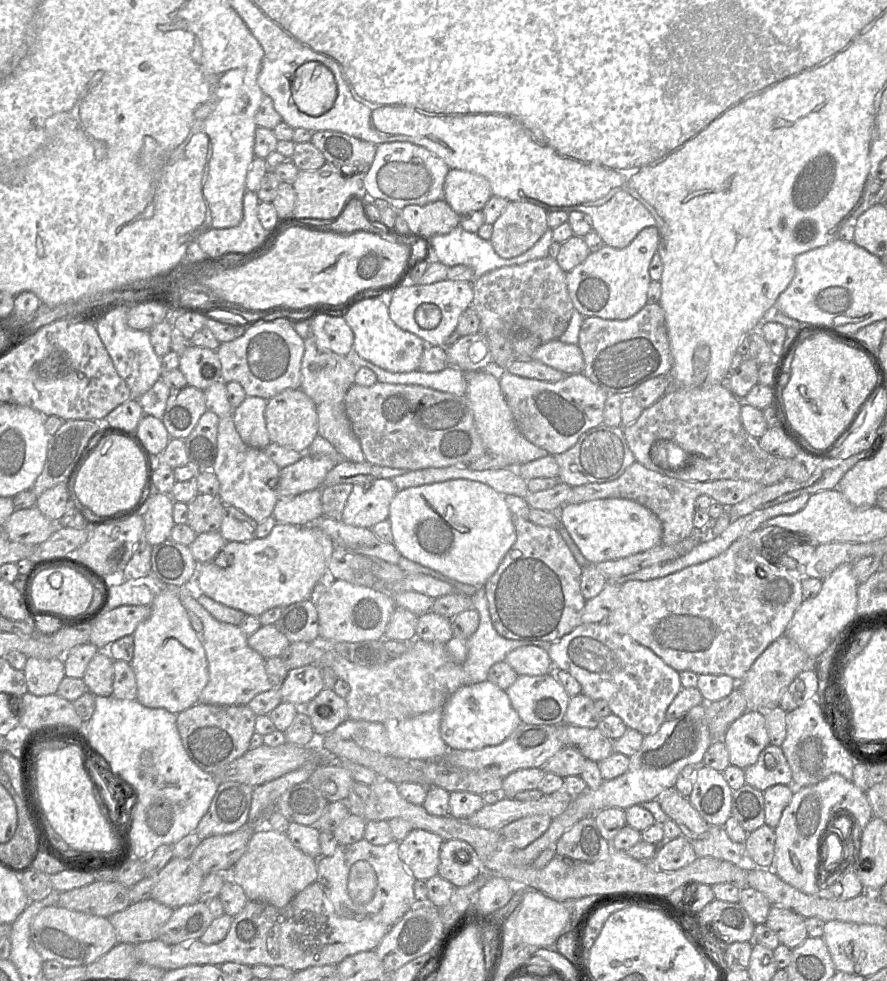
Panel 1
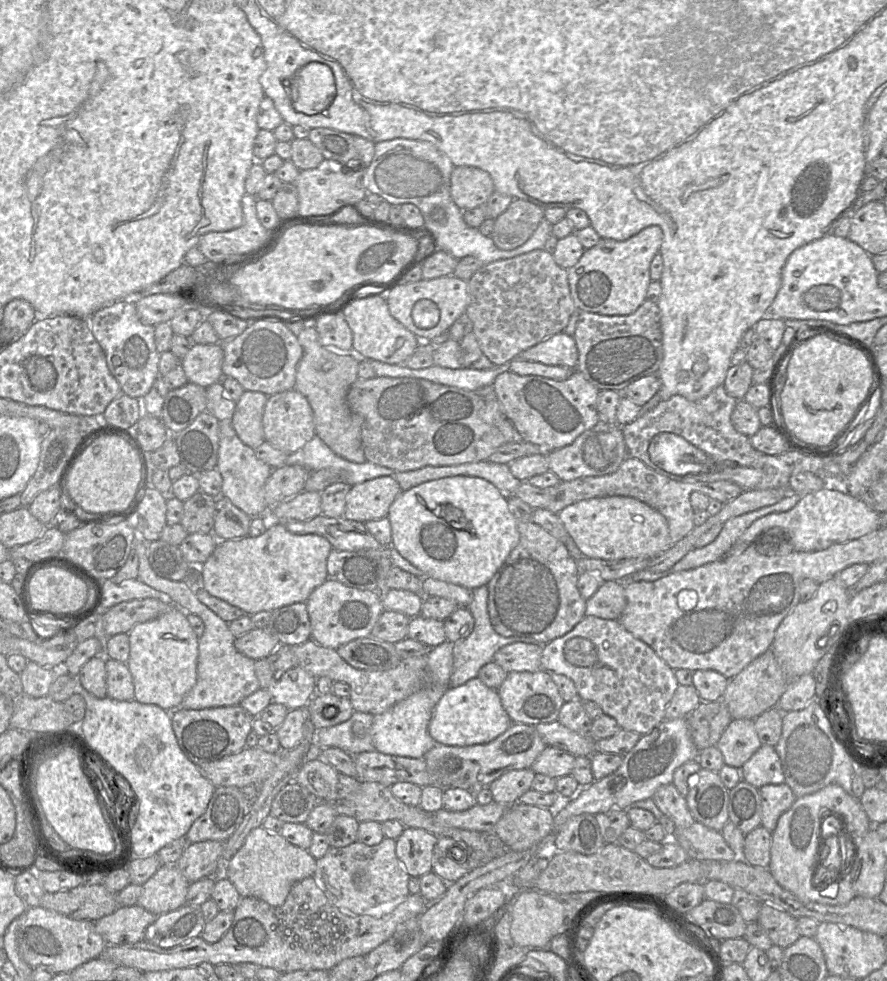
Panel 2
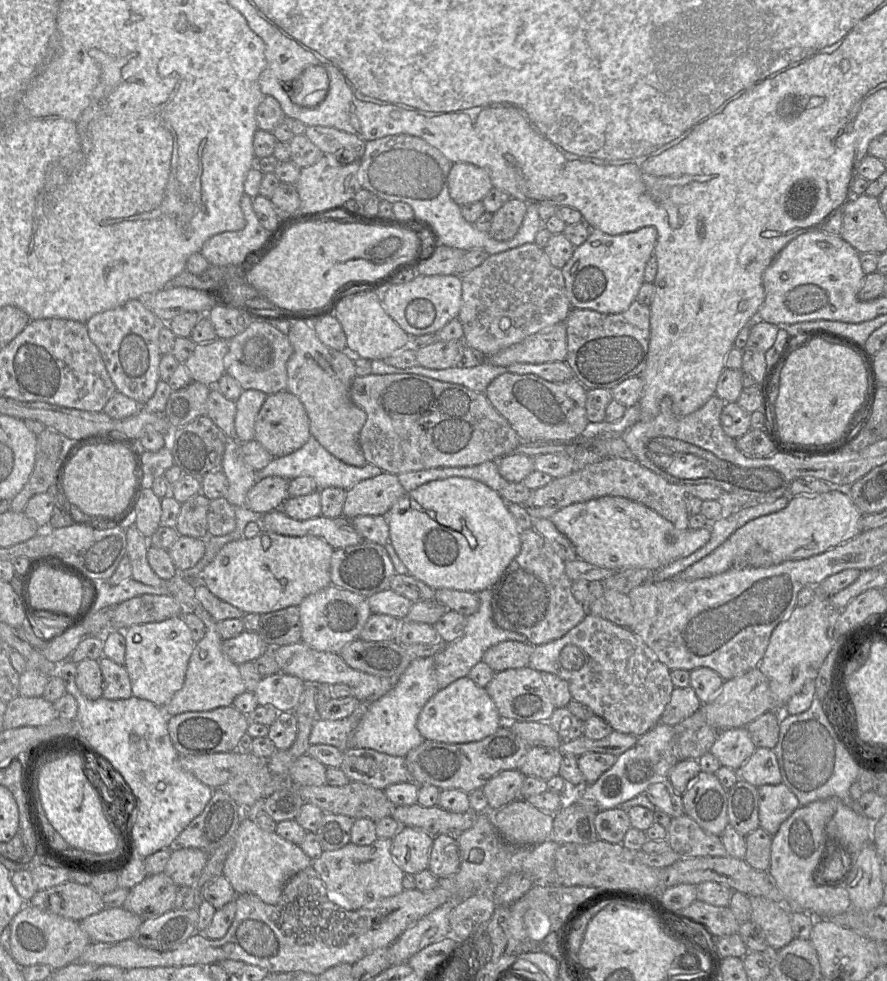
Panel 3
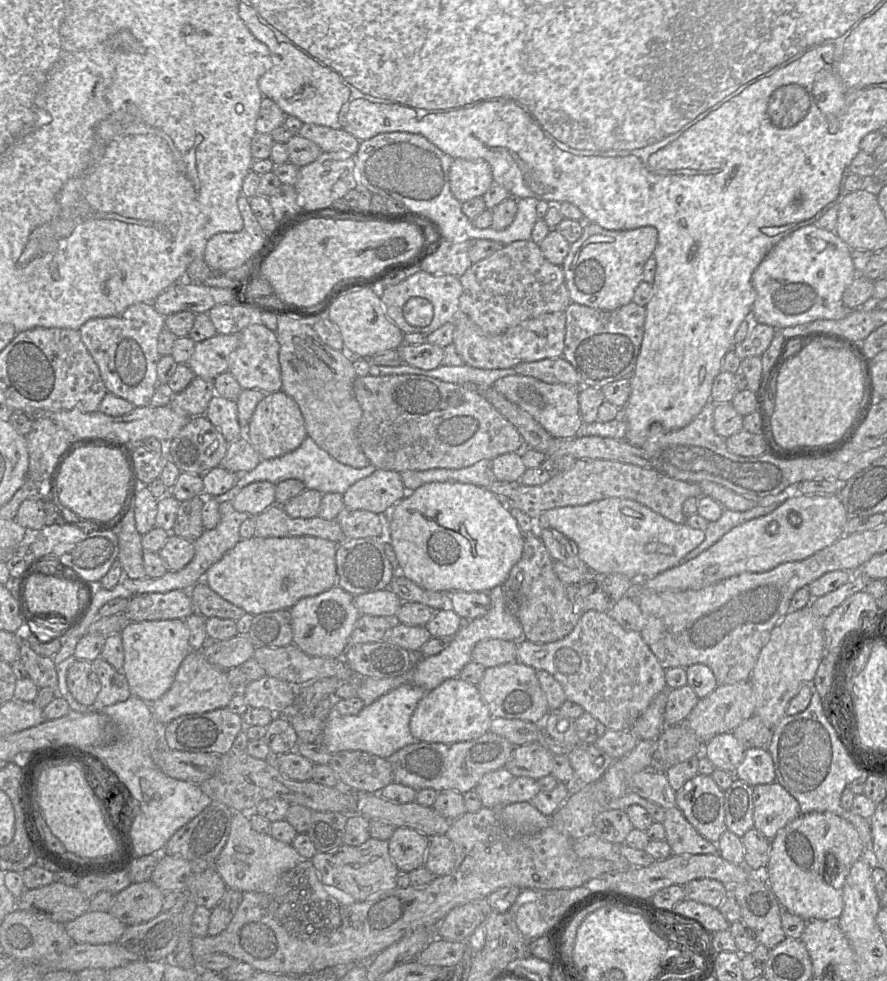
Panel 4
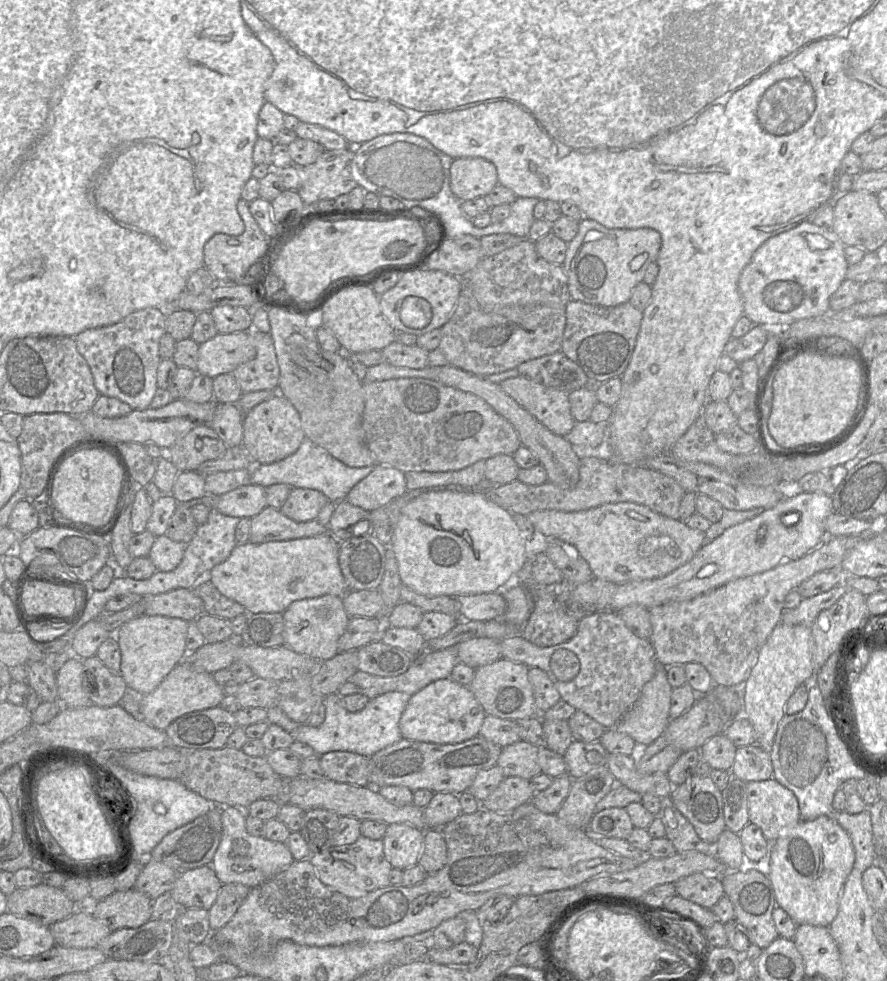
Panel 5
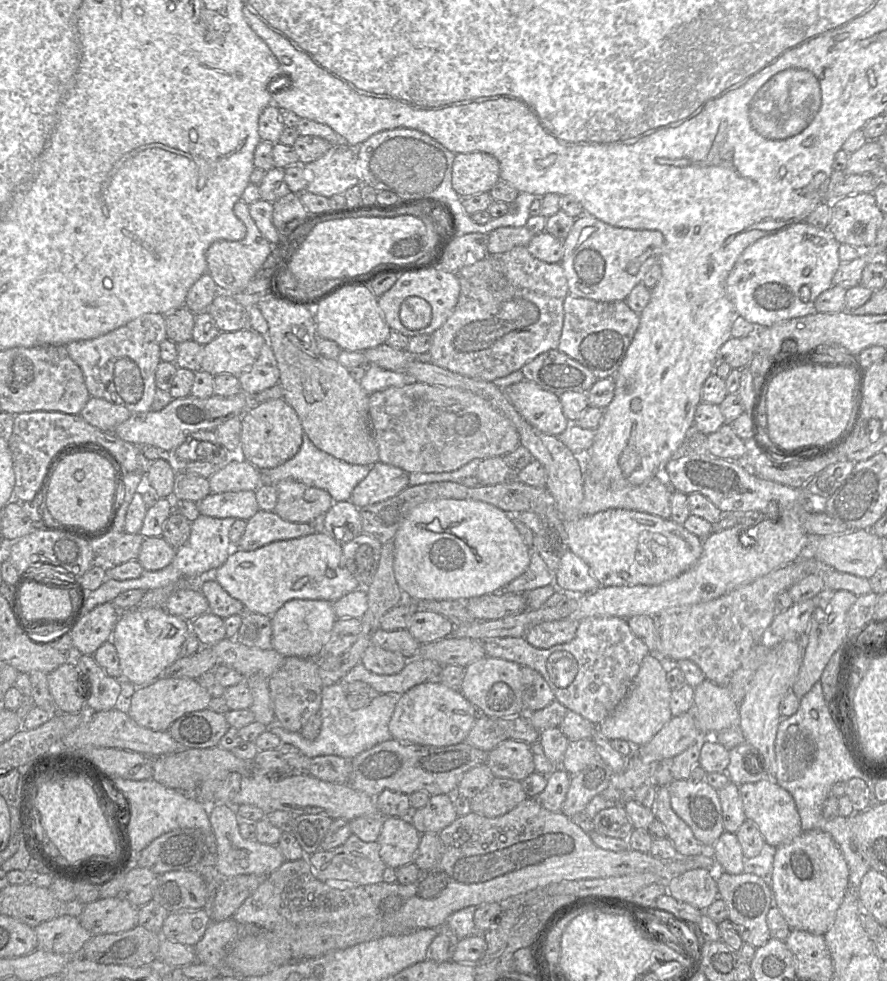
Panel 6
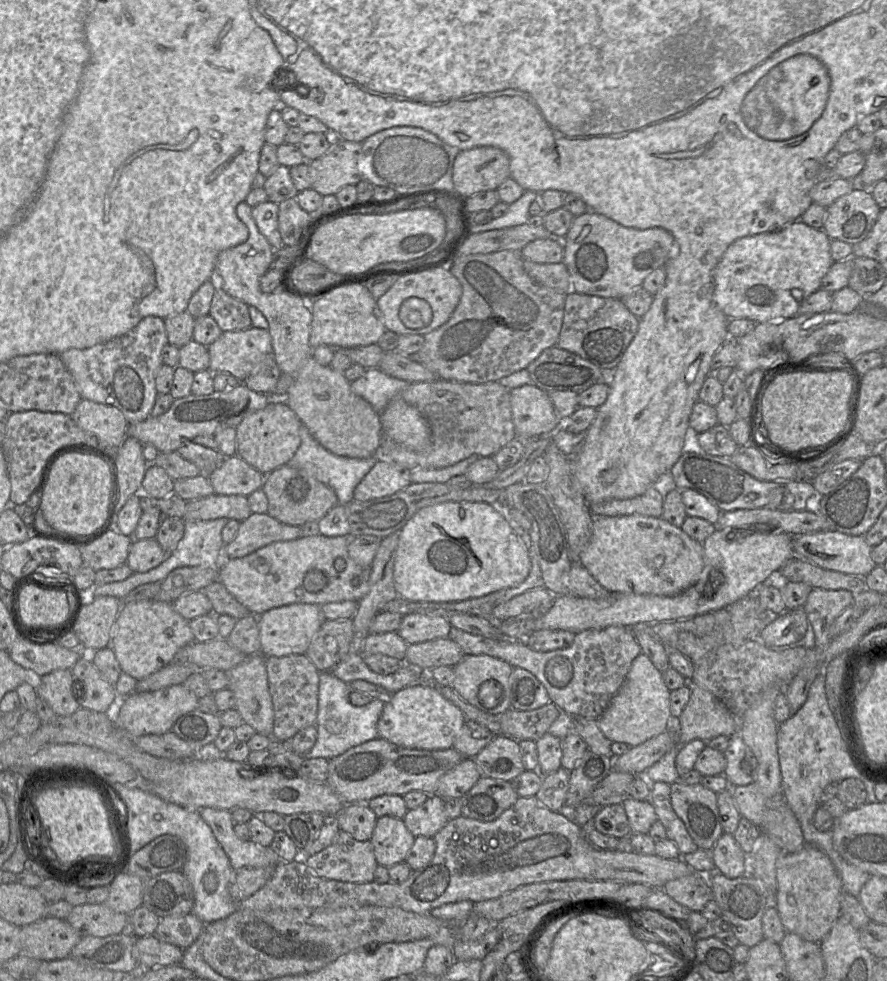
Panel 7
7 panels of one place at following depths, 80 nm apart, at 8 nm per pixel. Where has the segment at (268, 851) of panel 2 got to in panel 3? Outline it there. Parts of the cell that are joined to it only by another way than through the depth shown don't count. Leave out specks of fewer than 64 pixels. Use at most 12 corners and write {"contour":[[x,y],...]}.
{"contour":[[243,817],[222,874],[278,903],[312,865],[299,845]]}

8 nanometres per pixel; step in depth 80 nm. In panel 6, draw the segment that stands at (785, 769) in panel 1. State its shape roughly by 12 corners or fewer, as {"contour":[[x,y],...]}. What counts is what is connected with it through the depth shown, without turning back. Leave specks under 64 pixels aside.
{"contour":[[746,742],[729,750],[726,773],[741,785],[769,778]]}

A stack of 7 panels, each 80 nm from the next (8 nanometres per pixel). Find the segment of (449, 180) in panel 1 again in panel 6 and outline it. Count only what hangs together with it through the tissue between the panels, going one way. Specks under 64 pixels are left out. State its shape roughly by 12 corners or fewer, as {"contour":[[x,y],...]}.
{"contour":[[483,152],[456,154],[452,186],[463,199],[500,181],[499,161]]}

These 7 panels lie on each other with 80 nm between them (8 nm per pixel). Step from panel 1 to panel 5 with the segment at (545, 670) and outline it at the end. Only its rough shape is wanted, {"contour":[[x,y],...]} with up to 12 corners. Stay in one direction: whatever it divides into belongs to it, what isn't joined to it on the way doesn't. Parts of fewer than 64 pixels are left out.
{"contour":[[470,639],[455,647],[473,669],[502,658],[500,640]]}

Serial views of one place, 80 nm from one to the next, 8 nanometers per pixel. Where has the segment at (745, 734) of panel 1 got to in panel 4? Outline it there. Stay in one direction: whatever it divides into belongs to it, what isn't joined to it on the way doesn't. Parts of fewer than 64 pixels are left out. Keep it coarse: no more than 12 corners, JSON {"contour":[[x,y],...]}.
{"contour":[[732,732],[704,745],[702,755],[734,773],[746,748]]}

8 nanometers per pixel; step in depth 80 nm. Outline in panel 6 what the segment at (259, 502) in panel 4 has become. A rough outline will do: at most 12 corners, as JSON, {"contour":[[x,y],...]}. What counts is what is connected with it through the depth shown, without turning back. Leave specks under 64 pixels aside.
{"contour":[[255,491],[210,493],[200,515],[248,520],[259,511]]}

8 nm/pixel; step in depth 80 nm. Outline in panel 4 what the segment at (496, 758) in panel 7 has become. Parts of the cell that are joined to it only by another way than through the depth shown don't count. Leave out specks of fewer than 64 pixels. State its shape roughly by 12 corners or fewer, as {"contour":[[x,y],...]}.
{"contour":[[539,743],[516,746],[504,768],[514,777],[551,775],[554,755]]}

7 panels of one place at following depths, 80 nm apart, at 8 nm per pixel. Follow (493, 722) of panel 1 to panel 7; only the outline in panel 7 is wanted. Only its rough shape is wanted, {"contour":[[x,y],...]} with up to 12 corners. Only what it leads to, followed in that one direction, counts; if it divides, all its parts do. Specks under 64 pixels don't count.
{"contour":[[431,684],[388,696],[379,738],[453,747],[466,719]]}

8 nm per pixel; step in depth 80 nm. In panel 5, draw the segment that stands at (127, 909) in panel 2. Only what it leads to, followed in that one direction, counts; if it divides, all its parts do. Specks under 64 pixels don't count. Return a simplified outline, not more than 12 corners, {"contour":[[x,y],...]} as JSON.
{"contour":[[81,912],[49,929],[55,944],[93,948],[112,931]]}

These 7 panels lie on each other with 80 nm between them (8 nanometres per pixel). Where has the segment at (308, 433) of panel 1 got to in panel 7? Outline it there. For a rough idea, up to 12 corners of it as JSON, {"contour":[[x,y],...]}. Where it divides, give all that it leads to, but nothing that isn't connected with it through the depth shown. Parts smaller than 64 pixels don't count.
{"contour":[[283,399],[236,427],[236,455],[267,475],[298,450]]}

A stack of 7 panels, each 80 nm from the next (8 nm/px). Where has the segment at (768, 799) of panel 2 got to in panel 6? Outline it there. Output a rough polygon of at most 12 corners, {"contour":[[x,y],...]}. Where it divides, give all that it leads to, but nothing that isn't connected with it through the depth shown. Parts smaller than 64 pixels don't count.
{"contour":[[773,778],[739,785],[746,819],[769,847],[803,831],[792,795]]}

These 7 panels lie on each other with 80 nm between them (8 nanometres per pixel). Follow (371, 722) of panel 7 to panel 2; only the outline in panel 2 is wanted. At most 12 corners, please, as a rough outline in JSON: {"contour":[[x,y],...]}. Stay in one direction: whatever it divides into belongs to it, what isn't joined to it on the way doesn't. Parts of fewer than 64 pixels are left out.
{"contour":[[453,643],[426,655],[428,686],[373,717],[381,753],[422,758],[434,708],[450,688]]}

